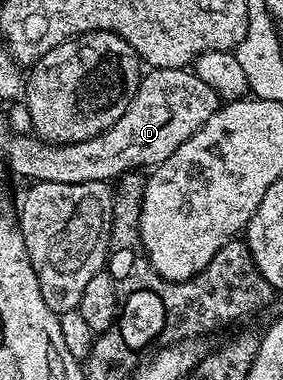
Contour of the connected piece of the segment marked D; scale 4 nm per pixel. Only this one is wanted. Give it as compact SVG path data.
M147 69L143 73L142 83L138 85L132 104L128 104L124 116L120 116L120 120L116 120L112 128L108 128L103 134L97 134L95 138L68 146L50 146L47 142L34 146L34 170L26 170L22 178L31 183L80 184L78 178L88 178L91 182L109 183L110 178L118 178L129 170L138 170L141 166L153 168L164 160L168 160L168 156L172 156L172 152L176 152L176 148L180 148L184 140L192 137L204 124L208 124L208 120L212 120L212 116L218 111L219 105L218 94L212 88L208 88L208 84L204 84L204 80L200 80L200 76L196 76L193 69Z

